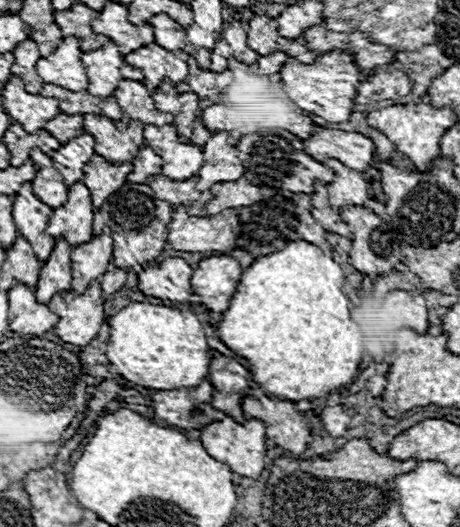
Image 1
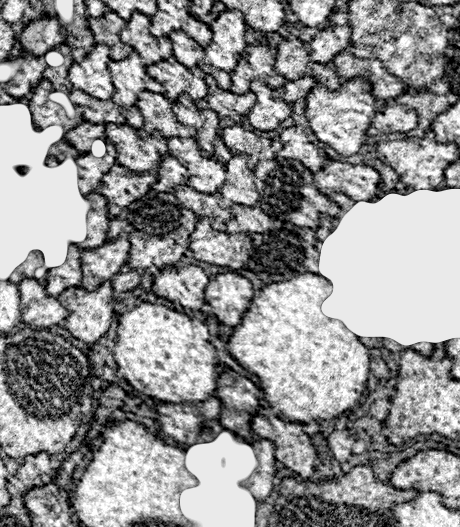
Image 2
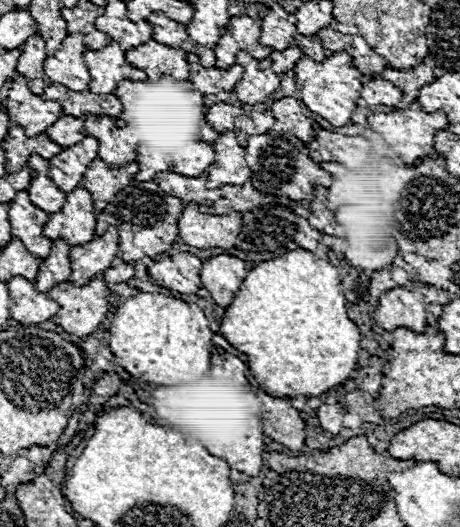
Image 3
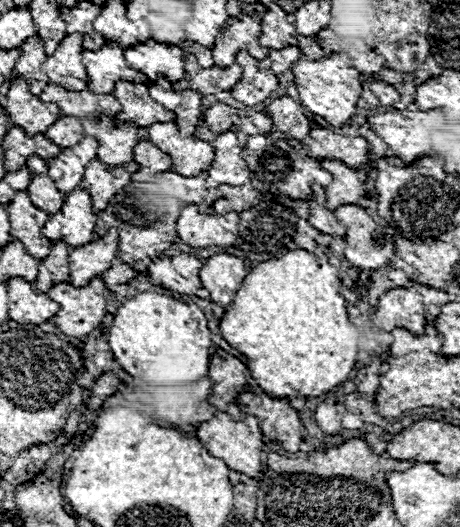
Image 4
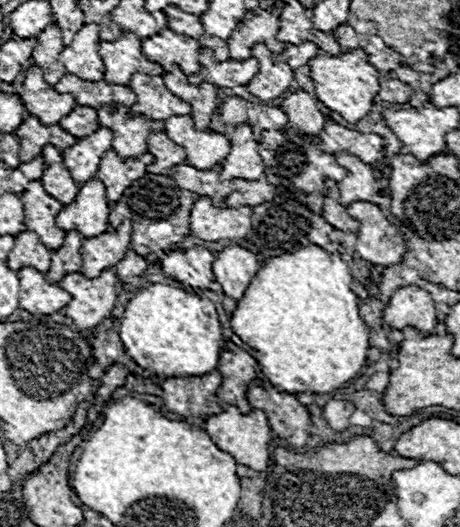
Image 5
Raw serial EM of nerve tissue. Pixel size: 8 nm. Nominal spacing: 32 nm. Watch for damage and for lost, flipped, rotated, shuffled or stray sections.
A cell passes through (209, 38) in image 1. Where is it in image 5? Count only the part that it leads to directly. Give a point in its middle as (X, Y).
(227, 0)

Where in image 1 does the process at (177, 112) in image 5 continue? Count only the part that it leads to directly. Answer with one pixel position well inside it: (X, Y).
(136, 102)

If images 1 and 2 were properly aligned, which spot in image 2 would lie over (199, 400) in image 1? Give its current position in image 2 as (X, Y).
(207, 416)

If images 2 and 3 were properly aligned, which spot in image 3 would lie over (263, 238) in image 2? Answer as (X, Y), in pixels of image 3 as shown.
(255, 216)

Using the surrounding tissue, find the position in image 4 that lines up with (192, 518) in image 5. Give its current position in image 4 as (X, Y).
(185, 525)

